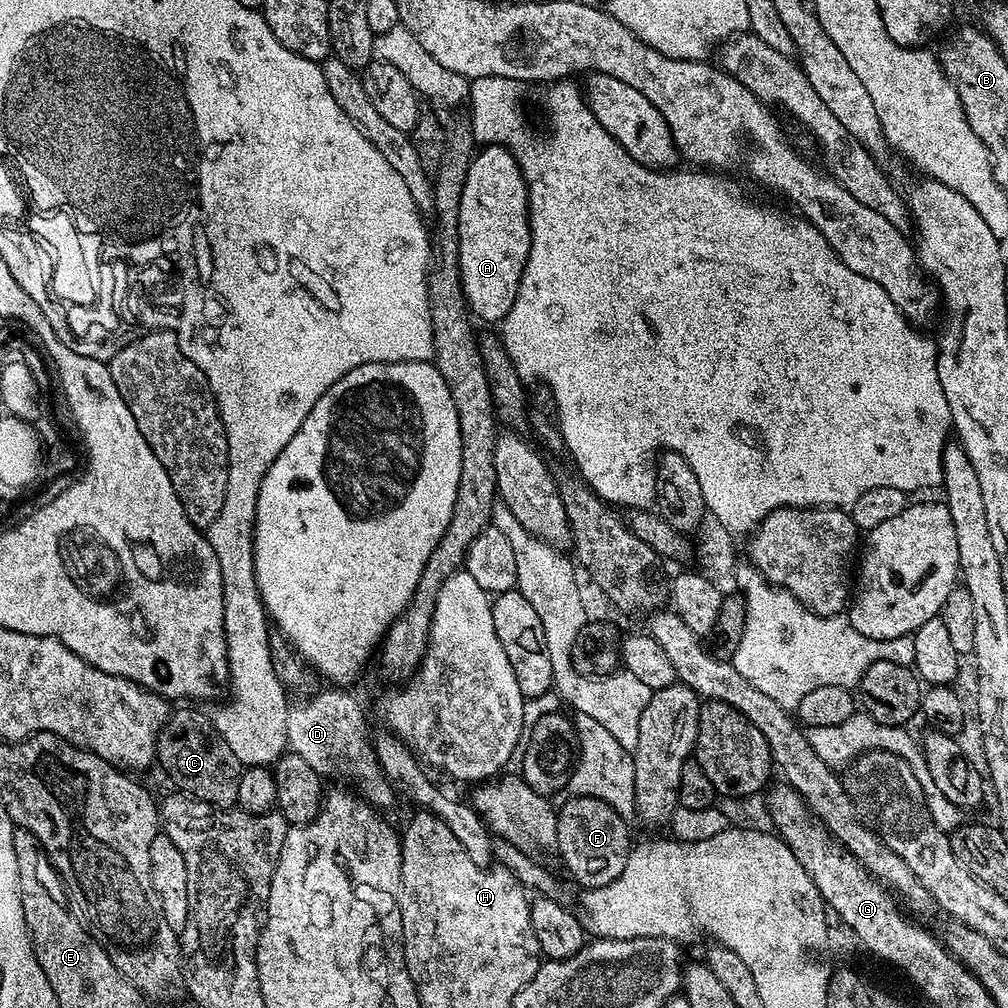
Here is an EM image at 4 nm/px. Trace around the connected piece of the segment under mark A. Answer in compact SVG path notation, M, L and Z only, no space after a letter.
M502 144L481 147L472 157L470 170L466 174L466 186L462 186L462 206L458 206L458 254L460 281L469 313L477 321L485 320L488 324L503 322L510 306L514 306L522 270L530 254L530 222L528 184L512 152Z

